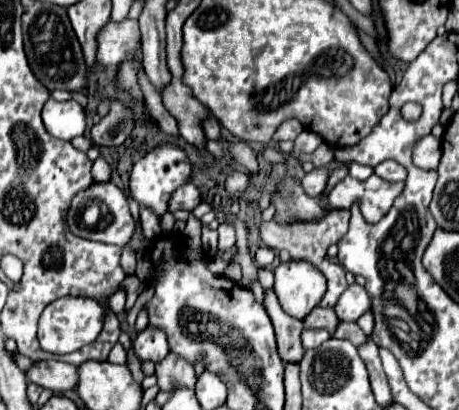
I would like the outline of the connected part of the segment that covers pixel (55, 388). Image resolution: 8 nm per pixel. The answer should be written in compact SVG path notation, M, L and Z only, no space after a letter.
M42 360L42 362L34 362L28 370L26 370L26 380L48 388L52 392L66 392L74 388L76 382L76 366L66 364L66 362L58 362L58 360Z

